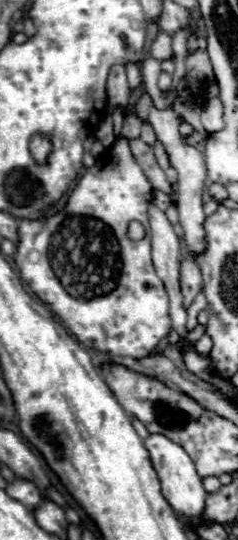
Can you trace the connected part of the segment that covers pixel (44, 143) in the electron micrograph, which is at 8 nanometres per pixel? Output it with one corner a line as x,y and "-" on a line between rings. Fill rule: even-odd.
35,134
29,142
29,150
37,160
37,164
47,164
47,158
51,152
51,140
45,134

